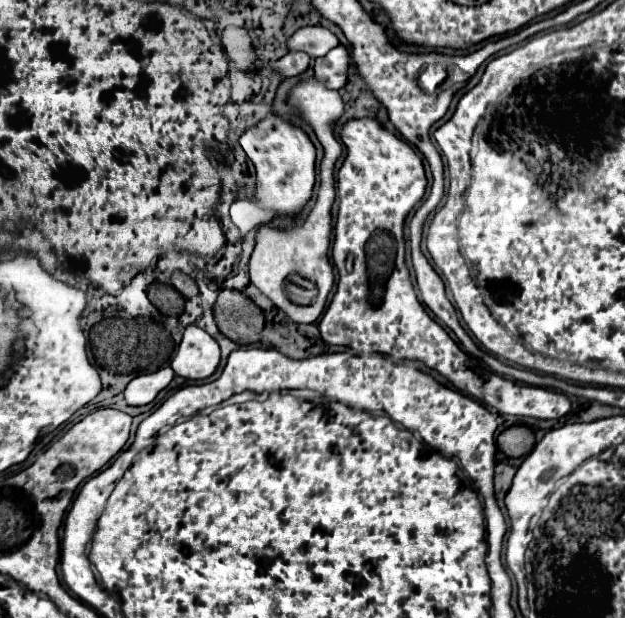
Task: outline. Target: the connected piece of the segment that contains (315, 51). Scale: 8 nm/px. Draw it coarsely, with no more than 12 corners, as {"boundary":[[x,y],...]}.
{"boundary":[[319,25],[295,31],[289,51],[305,51],[311,59],[325,57],[337,37]]}

